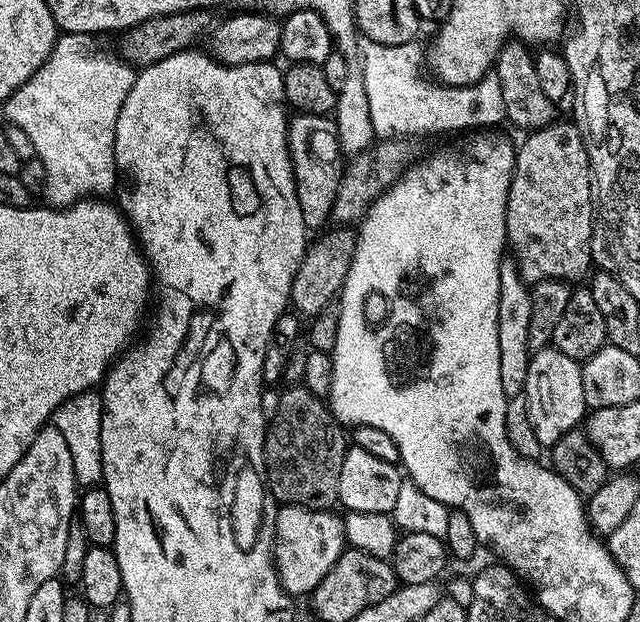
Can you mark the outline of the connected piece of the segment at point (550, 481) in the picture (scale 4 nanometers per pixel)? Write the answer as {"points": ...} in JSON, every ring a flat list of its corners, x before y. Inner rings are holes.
{"points":[[475,131,475,132,472,132,472,133,471,133,471,134,470,134,470,136,471,136,471,135,472,135,472,137,471,137,471,138,469,138,469,139,468,139,468,141,467,141,467,153,458,153,458,151,457,151,457,150,455,150,455,149,443,149,443,150,441,150,441,151,440,151,440,153,435,153,435,154,433,154,433,155,432,155,432,157,427,157,427,158,425,158,425,159,424,159,424,161,419,161,419,162,417,162,417,163,416,163,416,165,411,165,411,166,409,166,409,167,408,167,408,169,407,169,407,166,406,166,406,168,404,168,404,169,403,169,403,170,402,170,402,172,400,172,400,173,399,173,399,174,398,174,398,176,396,176,396,178,395,178,395,182,393,182,393,183,392,183,392,184,391,184,391,185,390,185,390,186,388,186,388,188,387,188,387,189,384,189,384,190,383,190,383,192,382,192,382,193,380,193,380,194,379,194,379,196,378,196,378,197,376,197,376,198,375,198,375,200,374,200,374,201,372,201,372,203,371,203,371,205,370,205,370,206,368,206,368,208,367,208,367,211,366,211,366,213,364,213,364,214,363,214,363,216,362,216,362,218,361,218,361,220,360,220,360,221,359,221,359,222,358,222,358,225,357,225,357,232,356,232,356,235,355,235,355,254,354,254,354,255,353,255,353,263,352,263,352,264,351,264,351,266,350,266,350,267,349,267,349,275,348,275,348,276,347,276,347,278,346,278,346,279,345,279,345,283,344,283,344,284,343,284,343,292,342,292,342,293,340,293,340,294,339,294,339,296,338,296,338,298,337,298,337,304,338,304,338,306,339,306,339,322,338,322,338,323,337,323,337,343,336,343,336,344,335,344,335,347,334,347,334,350,333,350,333,352,332,352,332,353,331,353,331,358,332,358,332,359,333,359,333,383,332,383,332,384,331,384,331,396,330,396,330,398,329,398,329,408,330,408,330,411,331,411,331,413,332,413,332,414,333,414,333,416,335,416,335,419,336,419,336,421,338,421,338,422,340,422,340,423,342,423,342,424,343,424,343,425,344,425,344,426,347,426,347,427,356,427,356,426,360,426,360,425,368,425,368,426,369,426,369,427,375,427,375,428,380,428,380,429,381,429,381,431,385,431,385,432,389,432,389,433,390,433,390,435,391,435,391,436,393,436,393,438,394,438,394,439,395,439,395,441,396,441,396,445,398,445,398,447,399,447,399,451,400,451,400,460,401,460,401,465,402,465,402,468,403,468,403,469,404,469,404,470,405,470,405,473,406,473,406,476,407,476,407,477,408,477,408,478,410,478,410,480,412,480,412,481,414,481,414,483,415,483,415,485,416,485,416,486,417,486,417,487,421,487,421,491,425,491,425,495,429,495,429,496,430,496,430,497,432,497,432,498,433,498,433,499,437,499,437,500,438,500,438,501,439,501,439,502,440,502,440,503,441,503,441,504,443,504,443,505,445,505,445,506,447,506,447,508,448,508,448,509,450,509,450,510,452,510,452,509,460,509,460,510,461,510,461,511,465,511,465,515,469,515,469,523,470,523,470,525,471,525,471,526,472,526,472,527,473,527,473,535,477,535,477,539,478,539,478,540,479,540,479,544,480,544,480,546,482,546,482,548,483,548,483,549,484,549,484,550,485,550,485,549,486,549,486,548,487,548,487,549,492,549,492,551,493,551,493,552,495,552,495,553,496,553,496,555,497,555,497,556,499,556,499,557,496,557,496,558,498,558,498,560,499,560,499,561,500,561,500,562,502,562,502,564,504,564,504,565,506,565,506,566,507,566,507,568,508,568,508,569,512,569,512,571,513,571,513,572,514,572,514,573,516,573,516,574,517,574,517,575,518,575,518,576,519,576,519,577,520,577,520,578,522,578,522,580,523,580,523,581,524,581,524,582,526,582,526,581,527,581,527,580,528,580,528,579,529,579,529,578,531,578,531,577,533,577,533,579,539,579,539,581,541,581,541,583,545,583,545,585,557,585,557,573,547,573,547,571,549,571,549,569,569,569,569,559,587,559,587,557,597,557,597,543,598,543,598,542,599,542,599,540,600,540,600,538,599,538,599,537,598,537,598,536,596,536,596,534,595,534,595,533,594,533,594,532,593,532,593,526,592,526,592,524,591,524,591,522,590,522,590,521,589,521,589,520,588,520,588,506,587,506,587,505,586,505,586,504,585,504,585,501,584,501,584,498,582,498,582,497,580,497,580,495,579,495,579,493,578,493,578,492,577,492,577,491,573,491,573,487,569,487,569,483,565,483,565,479,561,479,561,475,557,475,557,474,556,474,556,473,555,473,555,470,554,470,554,469,552,469,552,468,550,468,550,467,548,467,548,466,547,466,547,465,546,465,546,464,543,464,543,463,540,463,540,462,539,462,539,461,538,461,538,460,535,460,535,459,532,459,532,458,530,458,530,457,523,457,523,456,521,456,521,454,519,454,519,452,517,452,517,450,515,450,515,448,514,448,514,447,513,447,513,443,509,443,509,435,508,435,508,434,507,434,507,432,506,432,506,431,505,431,505,411,506,411,506,410,507,410,507,402,508,402,508,400,509,400,509,399,508,399,508,398,507,398,507,396,506,396,506,395,505,395,505,391,504,391,504,390,503,390,503,371,502,371,502,369,501,369,501,358,500,358,500,354,501,354,501,350,500,350,500,348,499,348,499,346,498,346,498,299,499,299,499,272,500,272,500,269,501,269,501,268,503,268,503,267,504,267,504,265,505,265,505,260,503,260,503,253,504,253,504,257,505,257,505,250,506,250,506,249,507,249,507,248,508,248,508,244,507,244,507,196,508,196,508,195,509,195,509,187,510,187,510,186,511,186,511,180,512,180,512,179,513,179,513,175,514,175,514,174,515,174,515,154,516,154,516,152,517,152,517,149,516,149,516,146,515,146,515,145,514,145,514,144,513,144,513,145,512,145,512,146,511,146,511,141,510,141,510,139,509,139,509,138,507,138,507,137,502,137,502,135,501,135,501,134,499,134,499,133,495,133,495,132,499,132,499,131],[443,357,451,357,451,365,443,365]]}

